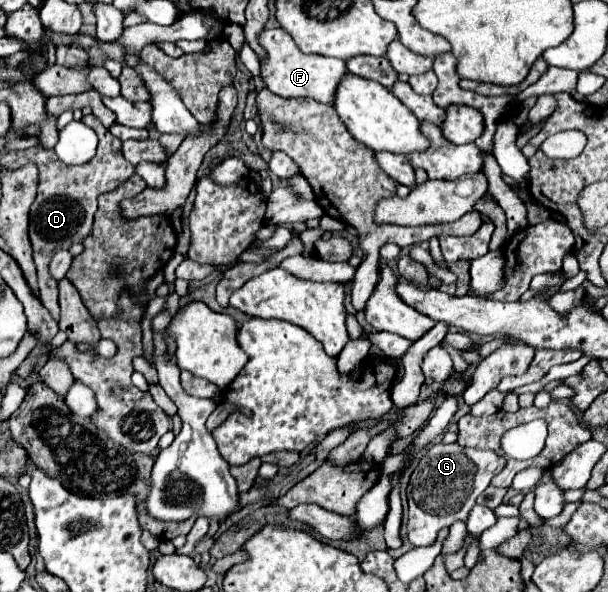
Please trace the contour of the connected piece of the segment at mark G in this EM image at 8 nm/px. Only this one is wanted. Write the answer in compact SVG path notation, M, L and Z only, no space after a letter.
M434 444L420 458L408 484L408 540L414 546L432 546L438 532L450 528L454 522L468 520L476 498L490 486L492 478L504 470L506 458L492 450L462 448L452 444Z

